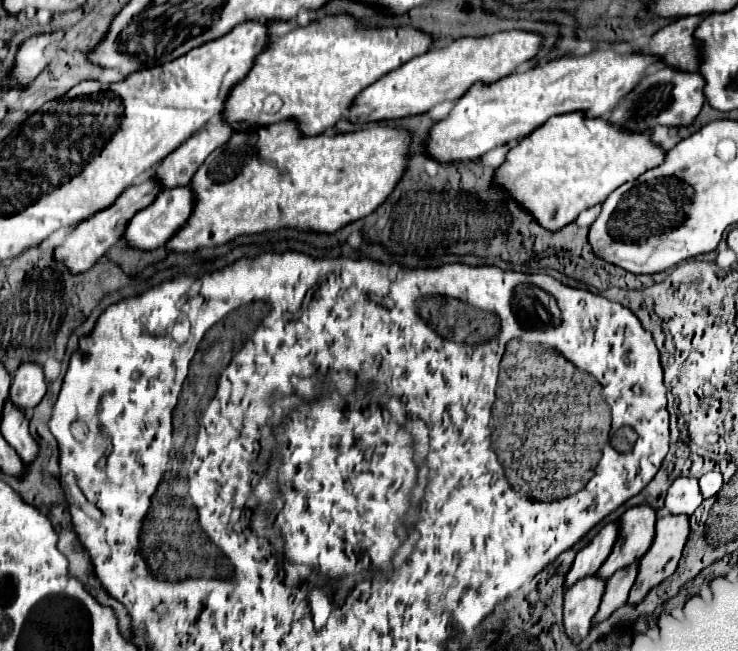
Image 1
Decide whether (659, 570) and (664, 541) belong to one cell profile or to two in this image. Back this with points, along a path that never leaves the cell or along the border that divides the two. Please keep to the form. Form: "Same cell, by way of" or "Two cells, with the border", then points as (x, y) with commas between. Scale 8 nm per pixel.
Same cell, by way of (663, 556)

